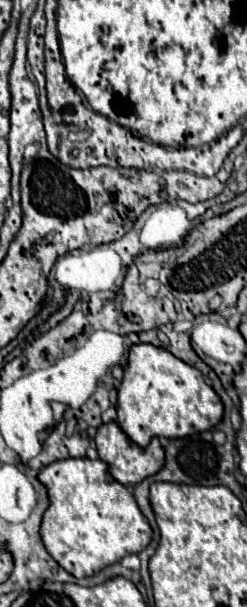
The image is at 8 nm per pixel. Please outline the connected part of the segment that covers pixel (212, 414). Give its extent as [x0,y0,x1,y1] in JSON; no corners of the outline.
[116,343,224,447]

